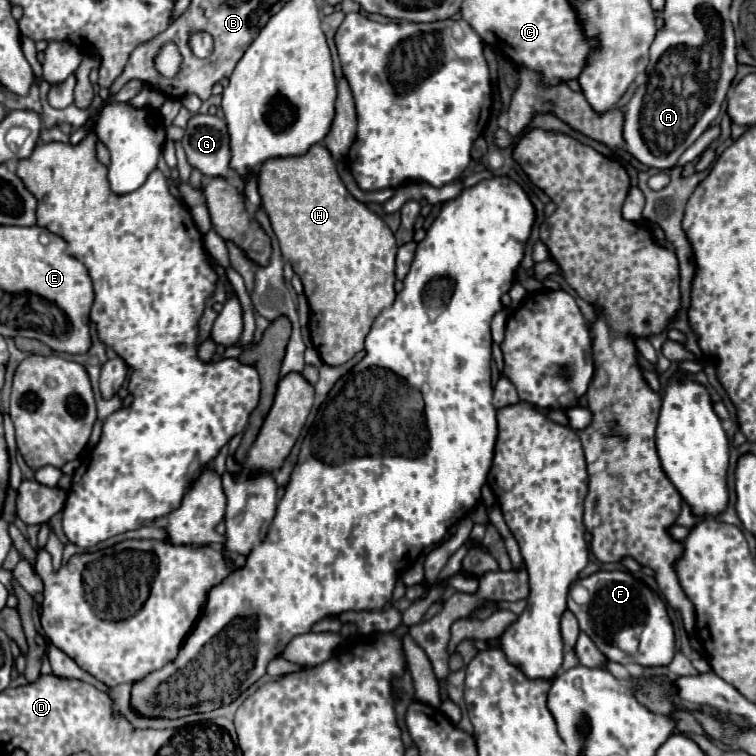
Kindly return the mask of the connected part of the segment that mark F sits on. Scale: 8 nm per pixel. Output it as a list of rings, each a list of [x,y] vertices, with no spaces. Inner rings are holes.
[[[596,572],[588,578],[578,580],[588,592],[590,592],[590,602],[588,604],[576,604],[572,598],[568,598],[568,610],[576,616],[580,630],[590,636],[590,640],[596,644],[596,648],[612,662],[628,664],[636,662],[640,666],[668,666],[670,660],[674,658],[676,646],[674,646],[674,630],[666,612],[664,602],[660,600],[658,594],[654,594],[646,584],[636,580],[630,572]],[[628,626],[640,626],[640,646],[638,654],[630,656],[622,652],[614,644],[614,636]],[[640,660],[640,662],[638,662]]]

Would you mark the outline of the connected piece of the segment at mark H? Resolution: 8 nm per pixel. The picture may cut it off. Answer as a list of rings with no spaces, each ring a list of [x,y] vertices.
[[[314,144],[302,156],[266,160],[260,166],[258,190],[270,216],[274,234],[278,236],[282,256],[292,264],[292,270],[302,280],[310,306],[308,328],[314,348],[328,366],[340,366],[352,360],[360,350],[364,350],[364,338],[370,332],[374,318],[396,298],[394,260],[398,246],[392,230],[378,214],[374,214],[366,204],[358,202],[346,190],[330,152],[322,144]]]

